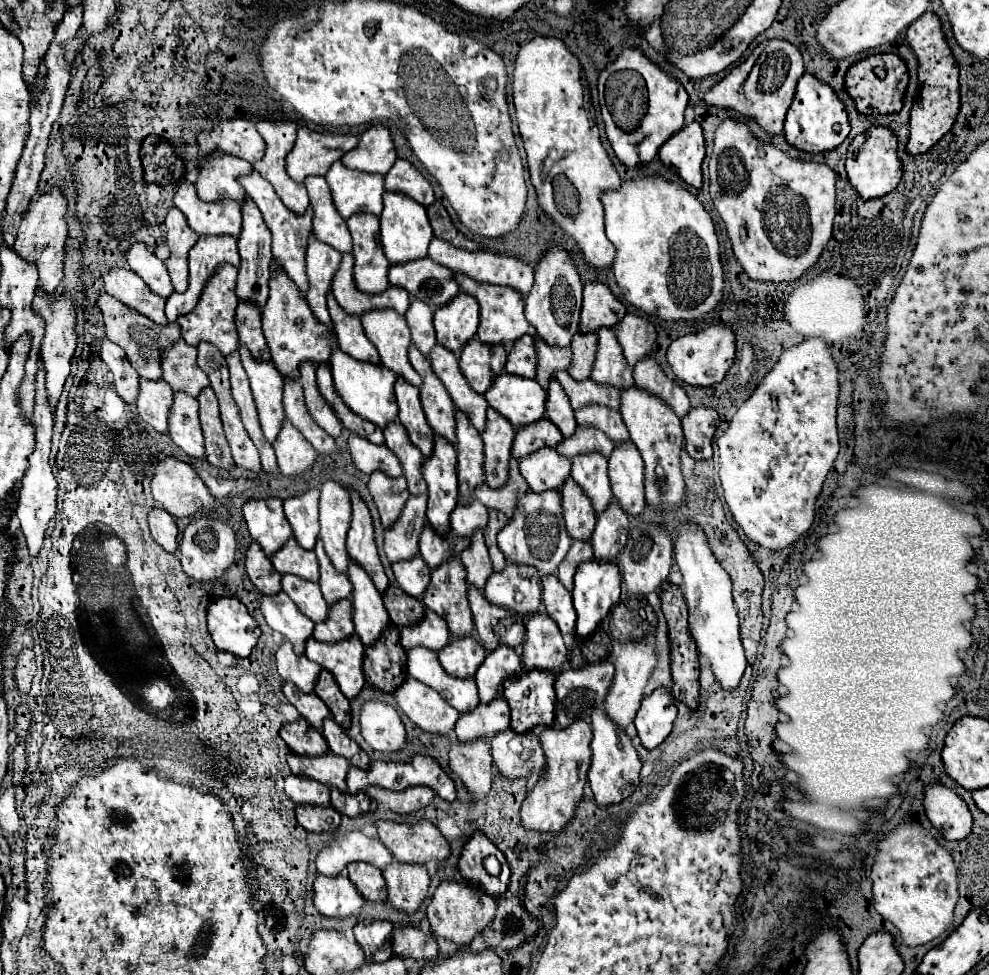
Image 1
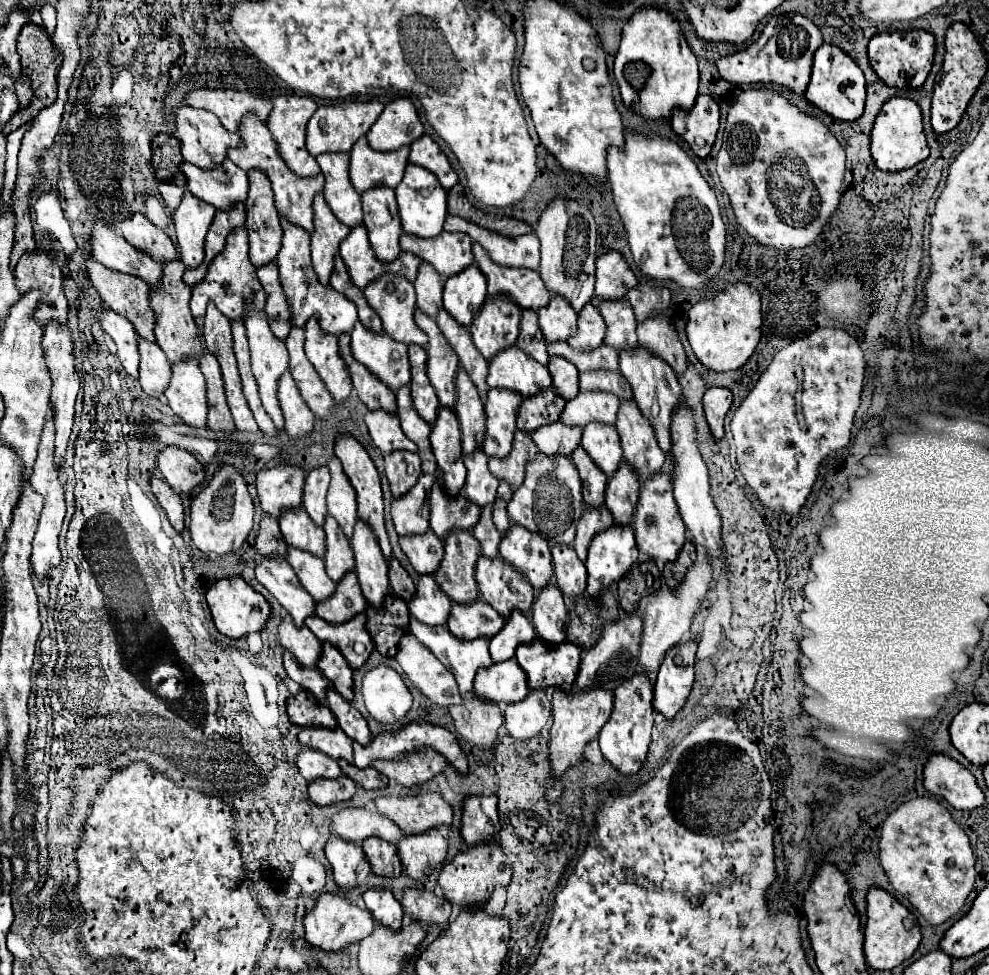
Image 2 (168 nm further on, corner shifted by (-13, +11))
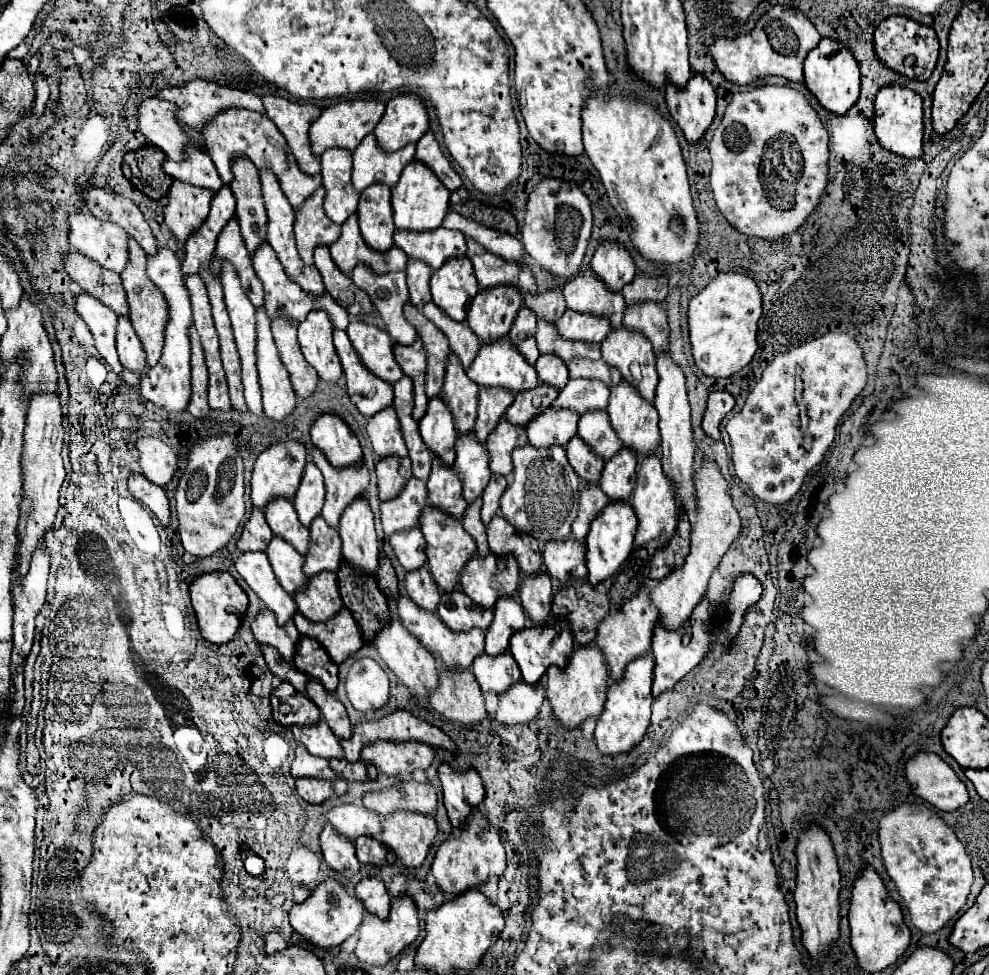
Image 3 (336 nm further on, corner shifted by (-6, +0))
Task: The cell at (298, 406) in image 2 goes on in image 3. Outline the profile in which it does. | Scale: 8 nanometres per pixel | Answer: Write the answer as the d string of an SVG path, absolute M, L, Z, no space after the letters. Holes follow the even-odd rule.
M264 306L256 308L256 366L258 378L262 386L262 402L264 414L272 420L286 418L296 404L294 390L290 384L288 370L284 368L272 332L270 332L270 318Z

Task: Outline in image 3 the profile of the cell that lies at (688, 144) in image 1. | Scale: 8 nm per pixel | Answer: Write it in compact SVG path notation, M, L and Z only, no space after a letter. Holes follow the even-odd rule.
M694 74L684 88L668 84L666 102L672 118L678 122L688 142L702 138L714 120L716 92L702 74Z

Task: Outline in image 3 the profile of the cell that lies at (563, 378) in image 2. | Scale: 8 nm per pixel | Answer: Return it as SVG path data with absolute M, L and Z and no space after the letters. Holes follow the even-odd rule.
M540 354L540 358L534 364L540 380L548 386L554 386L558 390L562 390L562 386L566 386L568 382L568 368L562 362L562 358L554 358L554 354Z

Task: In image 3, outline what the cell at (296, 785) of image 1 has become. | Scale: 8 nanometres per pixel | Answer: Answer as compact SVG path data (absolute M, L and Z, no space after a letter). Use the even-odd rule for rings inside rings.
M302 744L296 746L296 758L292 762L292 774L294 778L322 778L322 780L334 780L336 774L330 768L326 758L312 756Z

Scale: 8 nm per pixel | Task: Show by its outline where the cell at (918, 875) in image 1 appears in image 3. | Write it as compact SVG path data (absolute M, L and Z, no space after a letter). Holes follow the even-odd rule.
M900 804L878 820L882 858L900 896L906 900L912 924L930 934L938 932L966 904L972 888L970 858L956 834L924 804Z

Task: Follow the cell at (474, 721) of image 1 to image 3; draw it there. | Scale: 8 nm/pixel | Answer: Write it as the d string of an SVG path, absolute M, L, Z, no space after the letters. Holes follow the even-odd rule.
M510 652L498 654L494 658L490 658L488 654L474 658L472 672L484 692L492 690L496 694L506 692L512 684L516 684L522 678L518 674L518 664L514 662L514 658L510 658Z

